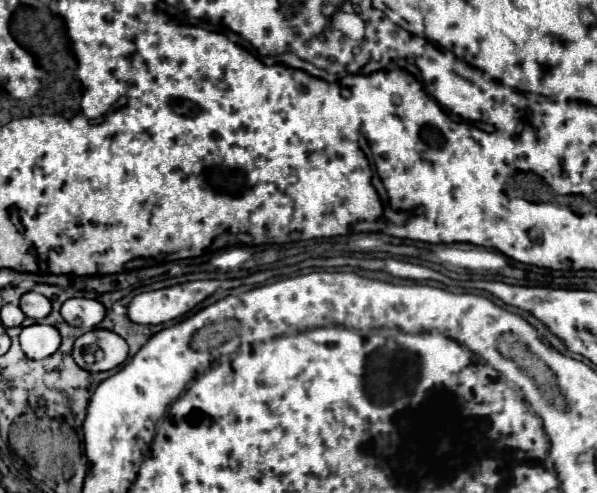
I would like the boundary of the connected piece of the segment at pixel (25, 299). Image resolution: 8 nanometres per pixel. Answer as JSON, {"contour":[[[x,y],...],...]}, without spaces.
{"contour":[[[37,292],[23,294],[19,306],[25,312],[25,316],[29,316],[33,320],[41,320],[51,312],[51,302],[43,294],[37,294]]]}

